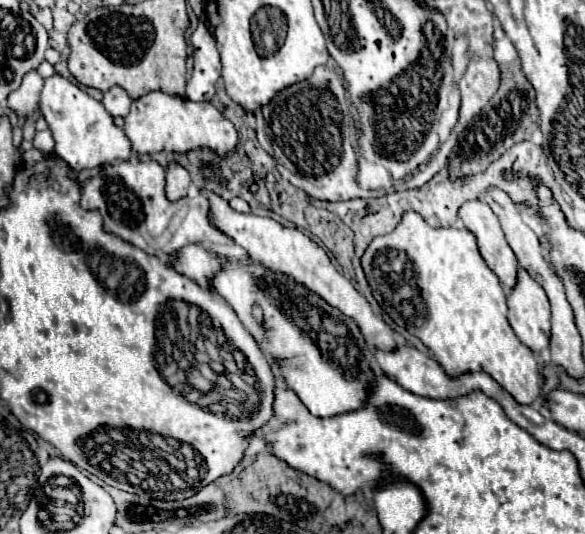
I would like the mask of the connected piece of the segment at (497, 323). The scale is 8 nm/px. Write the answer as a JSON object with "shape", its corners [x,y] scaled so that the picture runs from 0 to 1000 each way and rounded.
{"shape":[[[696,397],[682,423],[658,442],[644,442],[631,464],[624,468],[617,494],[627,509],[631,532],[634,532],[636,551],[643,564],[653,573],[658,562],[648,551],[644,528],[651,528],[651,506],[648,494],[651,483],[662,483],[665,472],[692,472],[703,494],[709,498],[709,517],[713,517],[713,536],[720,543],[723,566],[730,573],[730,599],[723,610],[699,610],[696,618],[709,625],[744,667],[744,674],[757,685],[764,704],[785,704],[785,697],[832,697],[850,719],[856,719],[887,757],[911,757],[925,742],[925,723],[932,715],[928,700],[918,693],[918,674],[915,659],[901,652],[877,622],[877,614],[867,603],[867,569],[863,569],[863,551],[853,532],[853,521],[839,502],[829,494],[815,468],[815,449],[802,431],[778,431],[778,427],[754,427],[740,431],[716,401]]]}

